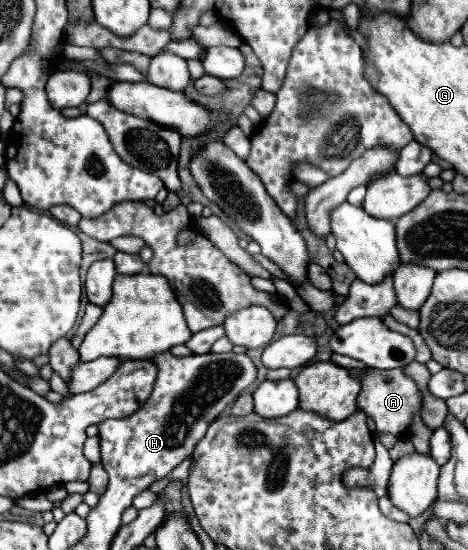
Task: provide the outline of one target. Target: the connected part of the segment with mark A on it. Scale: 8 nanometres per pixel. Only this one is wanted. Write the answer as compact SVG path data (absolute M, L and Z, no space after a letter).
M402 368L396 370L366 370L366 372L356 372L350 370L354 376L362 380L362 392L358 398L360 410L364 410L368 416L374 418L378 424L378 432L388 432L394 436L402 436L412 422L412 416L420 412L420 392L416 384L402 372Z

